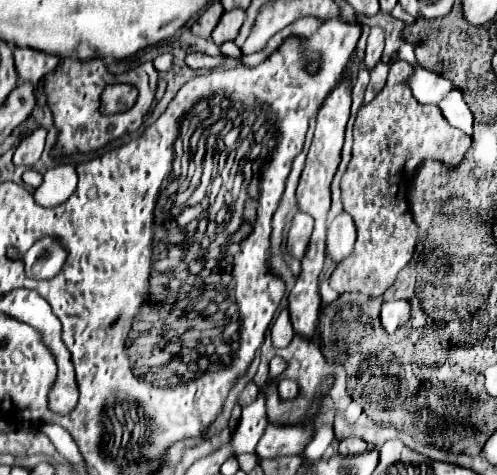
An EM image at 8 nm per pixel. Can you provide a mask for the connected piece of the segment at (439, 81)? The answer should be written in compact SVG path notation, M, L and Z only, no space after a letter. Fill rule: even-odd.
M414 67L414 73L406 85L412 89L412 95L420 103L432 103L432 105L436 105L444 95L448 95L448 91L456 89L448 79L422 67Z

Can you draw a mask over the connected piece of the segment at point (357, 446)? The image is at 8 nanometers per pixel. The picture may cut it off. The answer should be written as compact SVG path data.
M348 435L340 441L340 455L354 455L354 453L358 455L364 449L366 449L366 443L356 435Z

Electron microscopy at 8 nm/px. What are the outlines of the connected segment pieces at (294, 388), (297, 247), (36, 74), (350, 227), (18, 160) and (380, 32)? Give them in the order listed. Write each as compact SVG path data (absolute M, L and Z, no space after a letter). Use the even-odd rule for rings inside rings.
M282 379L278 385L278 395L282 401L286 399L294 399L298 395L298 383L292 379Z
M298 213L294 225L290 227L290 233L288 233L288 253L294 255L296 259L302 259L304 251L308 247L310 233L312 233L312 217Z
M14 51L14 67L18 81L40 83L42 77L56 69L60 59L56 55L40 55L40 51Z
M344 211L328 227L326 255L334 263L340 263L342 259L346 259L352 253L354 241L356 241L356 225L352 223L352 217Z
M40 127L32 135L24 137L22 143L15 149L13 163L15 166L25 165L33 166L42 155L44 149L44 139L46 139L46 129Z
M372 27L370 35L368 35L368 45L366 45L366 57L364 63L368 69L372 69L384 51L384 29L382 27Z

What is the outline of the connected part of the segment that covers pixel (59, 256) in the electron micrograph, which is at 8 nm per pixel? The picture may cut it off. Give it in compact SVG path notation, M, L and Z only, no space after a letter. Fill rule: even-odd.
M40 239L24 255L26 275L32 279L50 279L60 271L64 259L66 251L54 239Z

